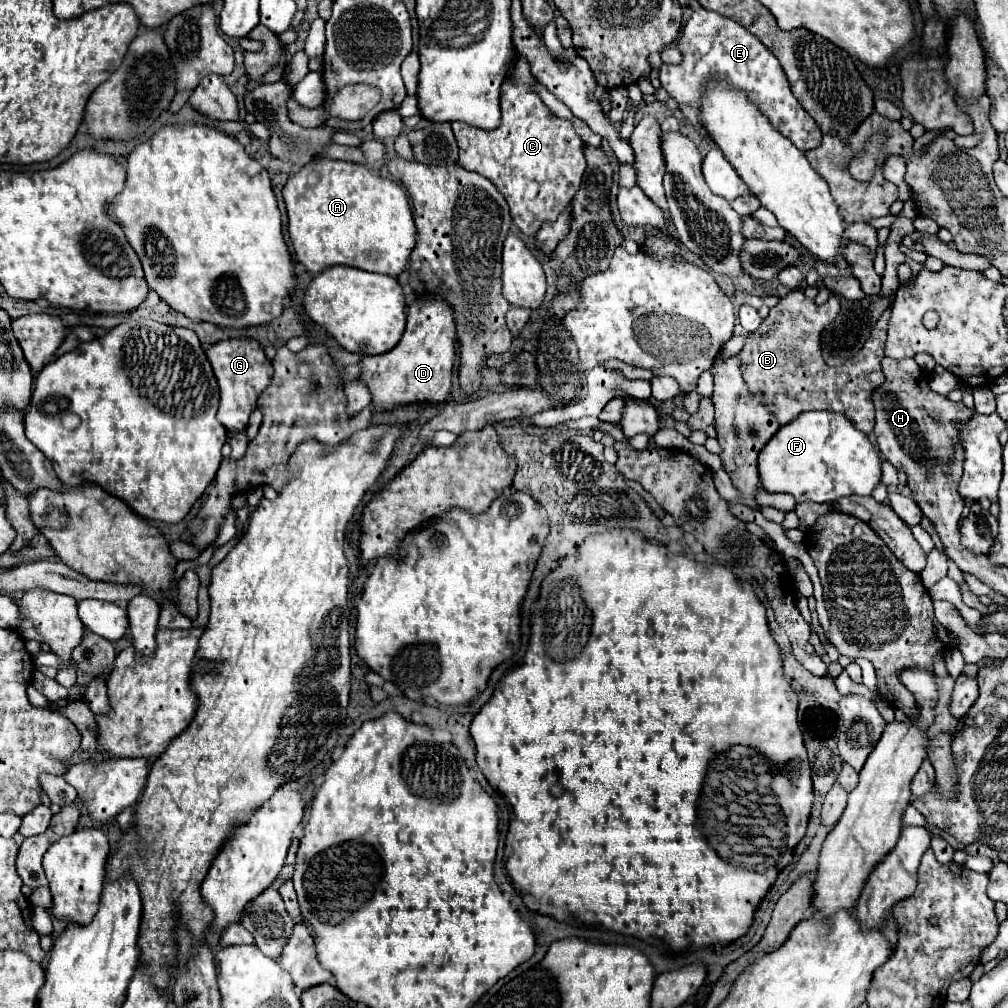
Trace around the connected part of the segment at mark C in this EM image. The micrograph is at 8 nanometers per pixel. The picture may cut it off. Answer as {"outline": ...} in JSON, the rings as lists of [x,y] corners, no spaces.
{"outline":[[[518,57],[514,73],[504,81],[500,93],[502,125],[494,131],[482,131],[466,123],[452,123],[458,141],[458,165],[484,175],[498,191],[502,191],[518,229],[532,237],[544,221],[552,221],[568,207],[580,187],[586,169],[582,139],[576,135],[570,121],[552,117],[542,99],[530,91],[536,79],[524,57]]]}

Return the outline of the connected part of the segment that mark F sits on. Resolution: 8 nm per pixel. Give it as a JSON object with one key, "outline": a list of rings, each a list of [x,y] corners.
{"outline":[[[808,411],[796,421],[782,425],[776,435],[760,451],[760,483],[768,493],[790,493],[796,503],[828,503],[838,501],[848,495],[872,495],[874,487],[880,483],[880,451],[874,447],[872,439],[858,431],[842,413],[832,411]]]}

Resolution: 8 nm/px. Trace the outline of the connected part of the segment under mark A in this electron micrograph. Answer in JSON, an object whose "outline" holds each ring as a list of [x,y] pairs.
{"outline":[[[316,159],[304,165],[296,175],[288,179],[282,189],[282,197],[288,211],[288,233],[296,253],[296,261],[302,263],[312,275],[322,273],[326,267],[346,265],[370,273],[384,273],[398,277],[416,245],[416,227],[412,209],[404,189],[380,175],[370,173],[366,165],[334,159]]]}

